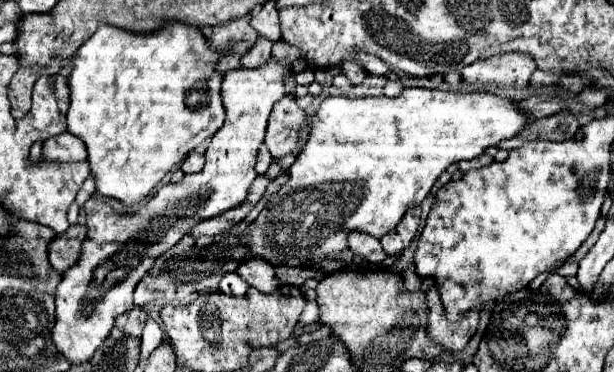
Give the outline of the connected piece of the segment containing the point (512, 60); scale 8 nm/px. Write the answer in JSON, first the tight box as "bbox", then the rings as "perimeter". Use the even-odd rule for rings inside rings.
{"bbox":[461,53,537,87],"perimeter":[[[501,53],[487,59],[477,59],[469,67],[461,69],[461,77],[467,83],[491,83],[499,87],[527,87],[531,75],[537,71],[537,63],[525,53]]]}

